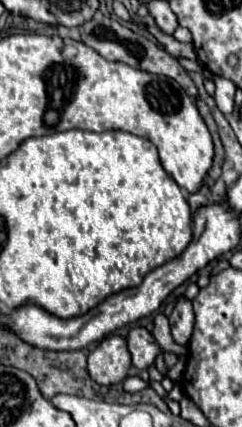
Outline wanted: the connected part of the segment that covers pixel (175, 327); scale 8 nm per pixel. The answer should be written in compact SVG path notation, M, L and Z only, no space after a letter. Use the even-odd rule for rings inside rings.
M179 297L177 305L173 307L173 313L169 315L169 325L171 325L171 335L173 341L179 345L187 345L191 339L191 331L193 331L193 307L191 301L187 297Z

